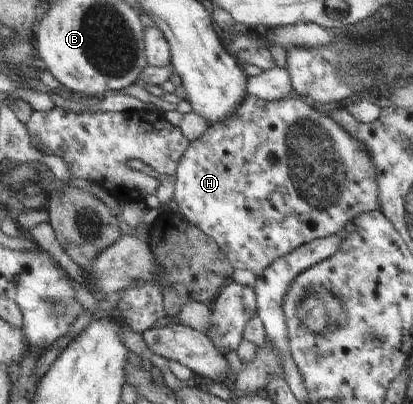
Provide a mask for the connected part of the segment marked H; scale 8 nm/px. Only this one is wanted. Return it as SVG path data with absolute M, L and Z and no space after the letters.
M295 94L280 101L264 101L259 97L247 96L244 103L238 105L238 111L229 118L229 121L209 124L208 131L200 139L191 142L177 169L175 202L178 205L178 211L184 214L192 225L200 227L206 235L216 240L236 270L252 271L256 277L262 277L266 269L270 269L270 265L274 265L277 259L290 255L314 239L334 235L342 230L347 222L352 223L354 217L358 217L360 213L380 212L374 175L376 175L374 161L370 161L370 155L364 151L364 147L350 133L346 133L346 129L340 129L340 125L328 119L326 113L313 109L308 99Z

